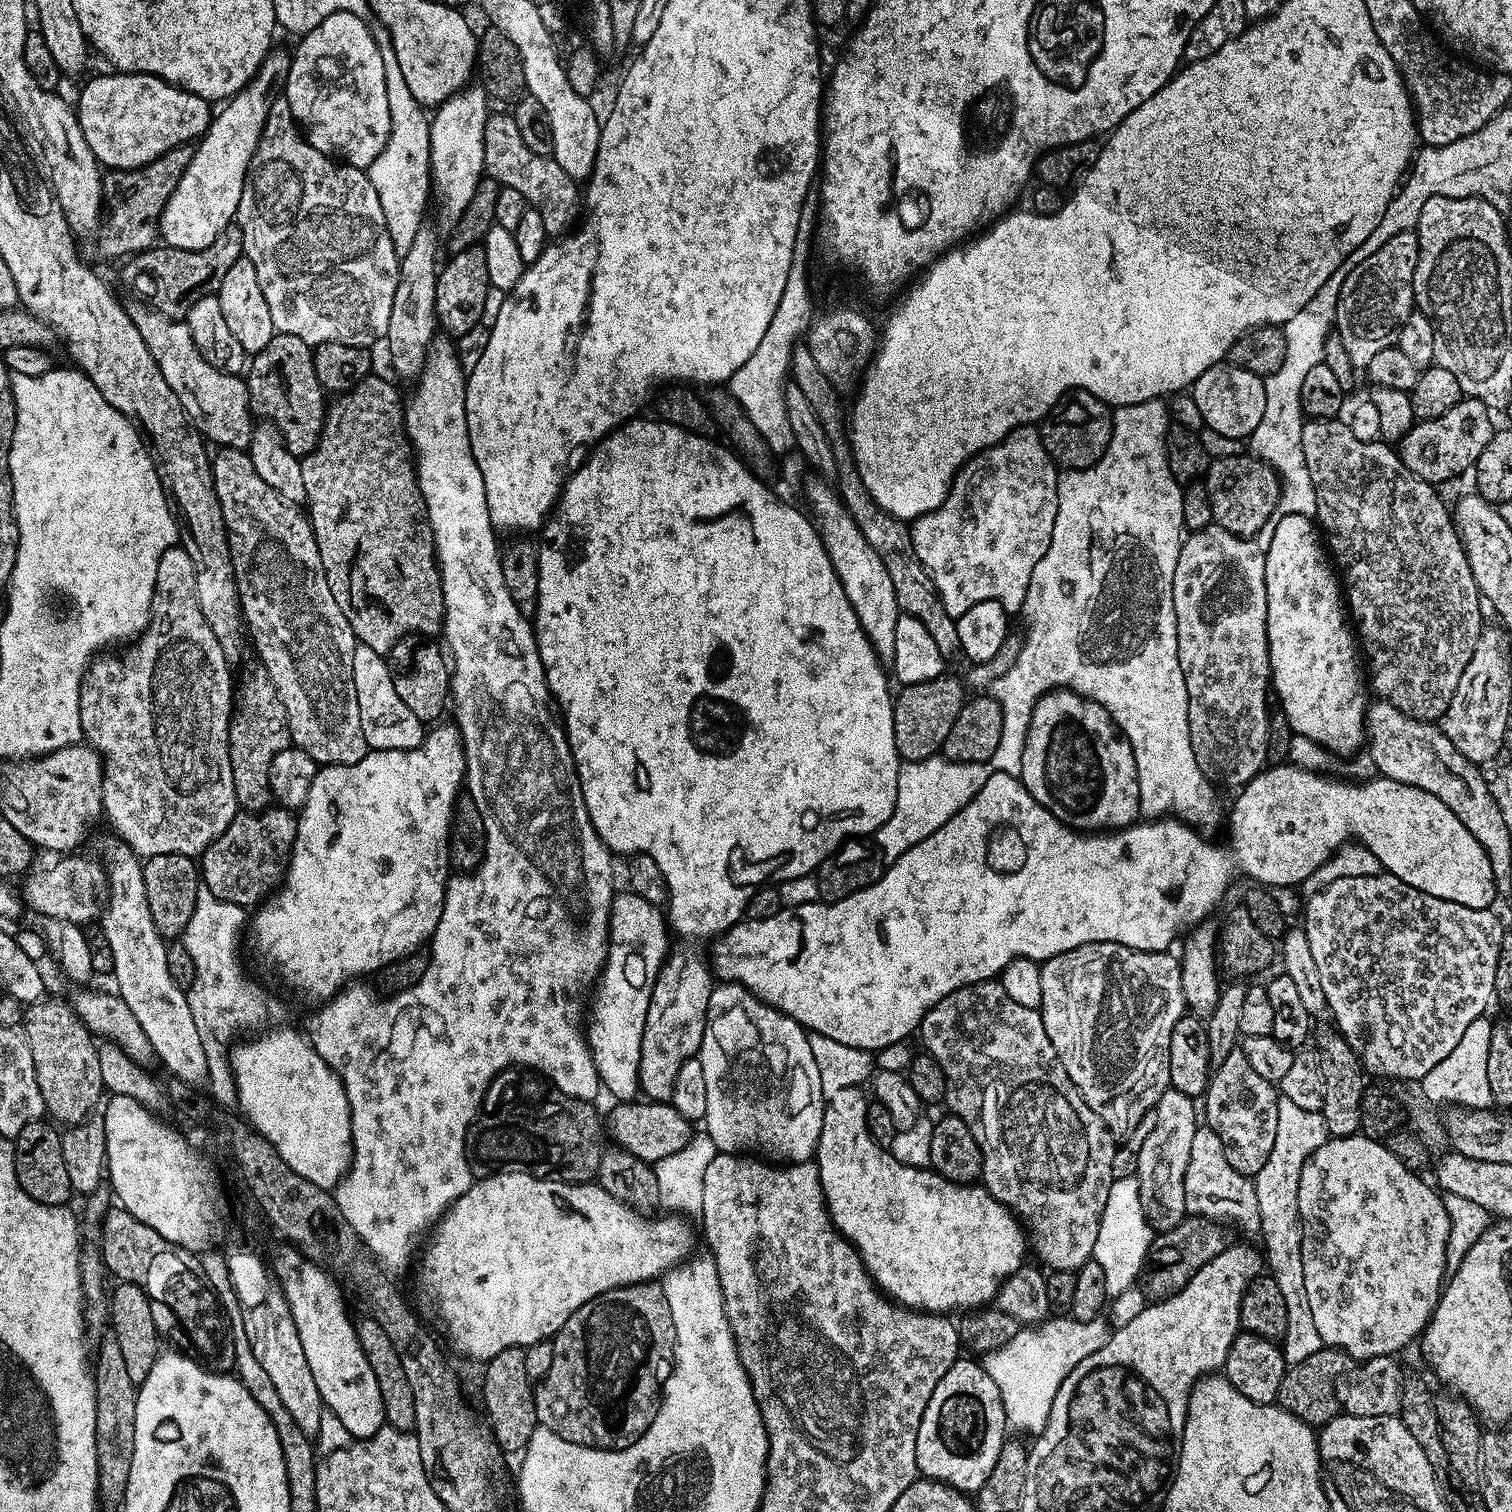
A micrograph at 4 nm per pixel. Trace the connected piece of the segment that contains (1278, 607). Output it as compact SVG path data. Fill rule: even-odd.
M1286 514L1279 517L1275 524L1271 529L1272 537L1269 538L1268 544L1266 543L1264 554L1266 606L1268 607L1268 657L1272 667L1270 684L1274 689L1274 695L1282 702L1282 710L1286 710L1286 718L1295 735L1314 738L1314 742L1318 742L1329 752L1345 758L1344 756L1358 751L1359 748L1361 751L1366 740L1366 699L1364 700L1366 676L1362 671L1362 656L1358 651L1358 640L1354 635L1353 625L1346 615L1342 580L1326 551L1325 541L1313 517Z

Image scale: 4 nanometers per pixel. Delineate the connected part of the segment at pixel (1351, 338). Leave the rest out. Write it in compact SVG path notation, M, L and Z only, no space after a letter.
M1415 231L1390 238L1370 258L1350 270L1342 283L1336 307L1334 330L1342 338L1356 370L1367 369L1370 358L1397 343L1400 327L1414 310L1414 270L1418 266L1420 243Z

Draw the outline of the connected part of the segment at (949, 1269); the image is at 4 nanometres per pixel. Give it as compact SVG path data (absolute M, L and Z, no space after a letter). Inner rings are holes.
M863 1087L842 1090L838 1094L827 1097L824 1106L824 1117L822 1118L822 1134L818 1138L816 1155L814 1162L818 1166L818 1174L822 1182L824 1191L824 1200L828 1203L828 1215L832 1218L832 1225L837 1232L855 1246L860 1253L864 1268L872 1277L873 1284L888 1297L889 1300L913 1310L922 1312L931 1312L933 1314L953 1314L960 1311L960 1314L967 1313L969 1310L979 1310L985 1306L991 1305L996 1298L996 1291L1008 1277L1019 1272L1025 1267L1024 1251L1029 1251L1030 1244L1026 1239L1025 1229L1022 1227L1019 1219L1002 1202L998 1202L989 1194L987 1188L979 1183L975 1184L955 1184L946 1178L937 1176L931 1171L921 1171L914 1166L906 1166L898 1162L898 1158L892 1156L889 1149L878 1146L874 1138L868 1133L868 1105L869 1097L864 1097L865 1089Z

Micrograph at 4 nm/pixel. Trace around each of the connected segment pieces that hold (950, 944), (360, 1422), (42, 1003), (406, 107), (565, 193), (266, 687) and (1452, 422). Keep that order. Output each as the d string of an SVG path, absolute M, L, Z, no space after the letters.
M1276 762L1265 767L1264 771L1258 773L1250 783L1239 789L1240 797L1232 804L1232 813L1228 816L1228 836L1232 839L1231 852L1220 844L1211 844L1210 841L1203 840L1192 829L1195 827L1191 823L1175 818L1148 818L1143 822L1129 824L1127 828L1085 834L1054 818L1054 814L1050 814L1046 806L1039 804L1028 793L1020 779L1008 773L994 773L987 778L985 785L978 790L964 809L958 810L944 826L934 831L928 838L924 838L922 842L911 846L910 850L906 850L896 861L889 863L882 878L878 878L878 882L841 900L784 907L778 914L774 914L774 918L741 920L732 928L727 928L722 935L715 937L711 945L713 948L710 968L721 981L749 988L759 1000L794 1018L794 1022L798 1022L808 1032L826 1034L826 1038L834 1038L834 1042L842 1042L845 1046L858 1046L876 1054L886 1046L907 1041L908 1035L911 1032L913 1035L919 1029L924 1015L938 1002L942 1002L942 998L946 998L954 990L965 988L967 984L996 980L1004 971L1004 967L1015 960L1043 962L1058 954L1066 954L1066 950L1074 950L1078 946L1094 942L1114 942L1143 952L1169 951L1176 939L1179 941L1185 933L1196 925L1205 923L1211 917L1208 915L1215 910L1216 903L1228 892L1228 883L1236 872L1236 864L1252 879L1249 881L1281 890L1280 888L1288 888L1291 884L1293 886L1303 884L1306 878L1310 878L1310 874L1314 874L1314 870L1318 870L1318 866L1322 866L1332 857L1333 852L1337 852L1346 842L1355 838L1375 854L1381 869L1387 870L1391 876L1402 878L1402 882L1414 886L1414 890L1422 890L1434 898L1446 898L1450 902L1458 902L1462 906L1471 908L1493 907L1492 899L1497 899L1498 893L1490 858L1486 858L1486 850L1482 850L1478 838L1474 838L1474 834L1470 834L1470 830L1466 830L1466 826L1458 822L1454 810L1450 810L1438 798L1434 798L1434 794L1426 794L1415 786L1406 786L1402 782L1368 778L1363 782L1343 784L1336 779L1340 778L1329 778L1327 775L1300 768L1291 762Z
M291 1246L281 1250L276 1268L274 1264L274 1276L284 1291L323 1407L334 1413L356 1440L369 1440L382 1427L378 1378L372 1376L370 1362L356 1337L353 1317L348 1317L348 1308L340 1297L341 1285Z
M41 998L23 1009L22 1027L30 1042L30 1054L34 1054L34 1070L38 1074L45 1113L57 1125L71 1126L88 1119L95 1109L92 1107L101 1103L106 1089L92 1033L80 1021L67 999L48 999Z
M388 38L379 41L382 62L386 70L386 99L390 106L390 138L368 167L367 174L374 190L378 190L378 202L382 202L382 214L386 214L386 230L390 230L390 242L401 257L414 243L421 224L425 223L424 207L430 200L430 123L429 113L410 94L406 81L402 78L401 67L395 58L392 41Z
M496 111L489 115L484 124L484 170L499 185L522 193L531 208L542 214L542 222L550 234L567 233L577 223L582 212L582 192L577 181L551 156L534 154L534 150L522 142L515 115Z
M256 666L253 672L248 672L244 676L244 681L239 681L238 695L234 700L235 707L232 709L232 720L228 723L228 745L230 746L230 766L234 774L234 794L236 795L237 805L246 812L262 812L273 803L273 795L270 786L270 766L271 762L282 750L293 747L292 735L290 734L290 718L286 718L286 706L282 706L282 698L278 698L278 690L274 690L274 682L270 682L270 674L263 666Z
M1462 398L1450 406L1446 414L1413 423L1412 429L1398 441L1400 461L1419 480L1425 480L1433 486L1440 486L1443 480L1452 480L1455 476L1462 475L1467 468L1468 471L1475 469L1478 458L1482 450L1486 450L1494 431L1491 415L1493 413L1487 404L1480 400Z

